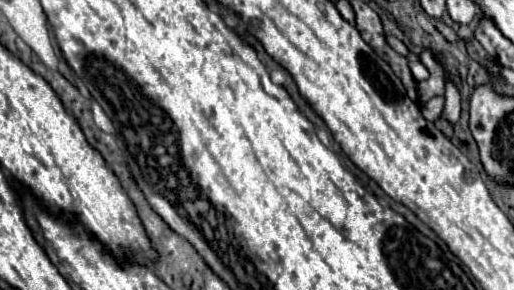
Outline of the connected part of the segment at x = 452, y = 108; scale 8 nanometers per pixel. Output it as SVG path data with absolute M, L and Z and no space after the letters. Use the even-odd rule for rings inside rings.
M448 73L449 81L446 83L445 105L441 119L449 121L449 123L457 123L459 121L459 113L461 113L461 101L459 101L459 91L455 89L455 85L451 81L452 74Z

